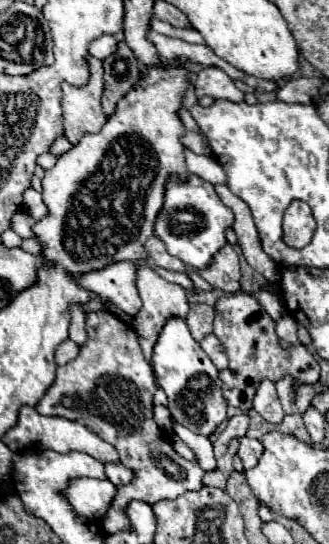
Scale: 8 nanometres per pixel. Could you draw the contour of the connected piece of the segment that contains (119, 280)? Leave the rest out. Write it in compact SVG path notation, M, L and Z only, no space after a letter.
M115 262L107 268L99 268L95 272L85 272L73 278L77 284L97 294L103 302L115 304L123 312L135 316L141 308L141 298L137 294L137 264L131 262Z

